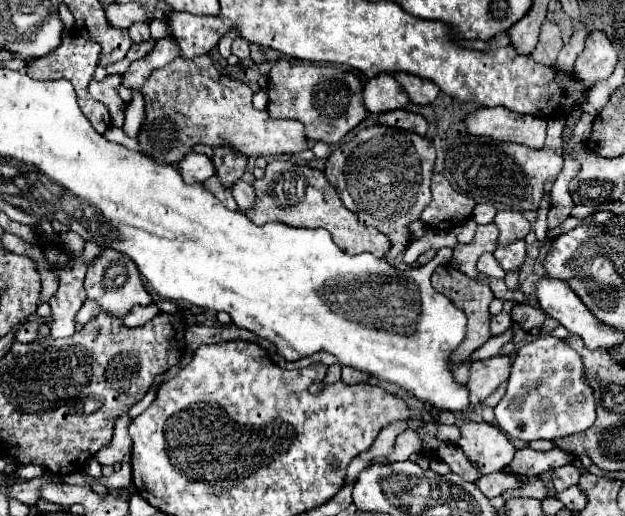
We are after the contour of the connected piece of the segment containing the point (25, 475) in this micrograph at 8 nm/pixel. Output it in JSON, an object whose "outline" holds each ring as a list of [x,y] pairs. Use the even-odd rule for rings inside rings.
{"outline":[[[28,463],[28,465],[20,465],[20,467],[16,469],[16,475],[18,475],[18,477],[22,477],[24,481],[30,481],[30,479],[34,479],[34,477],[46,475],[46,471],[44,471],[44,467],[40,467],[40,465]]]}

